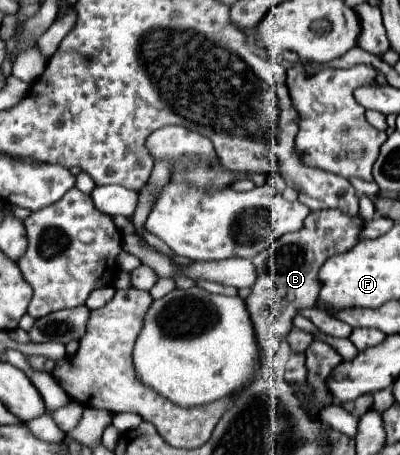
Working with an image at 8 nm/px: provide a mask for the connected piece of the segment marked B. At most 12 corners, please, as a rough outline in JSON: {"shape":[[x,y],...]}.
{"shape":[[310,212],[252,260],[246,298],[268,370],[320,266],[356,244],[362,220]]}

